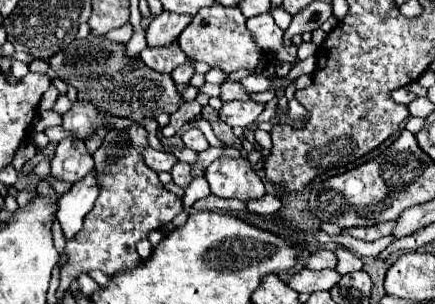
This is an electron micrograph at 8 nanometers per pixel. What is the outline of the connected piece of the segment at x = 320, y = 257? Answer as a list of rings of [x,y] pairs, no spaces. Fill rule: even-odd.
[[[319,249],[315,253],[311,253],[311,257],[305,261],[303,267],[311,269],[311,271],[321,271],[321,269],[335,269],[337,265],[337,257],[333,251],[327,249]]]

